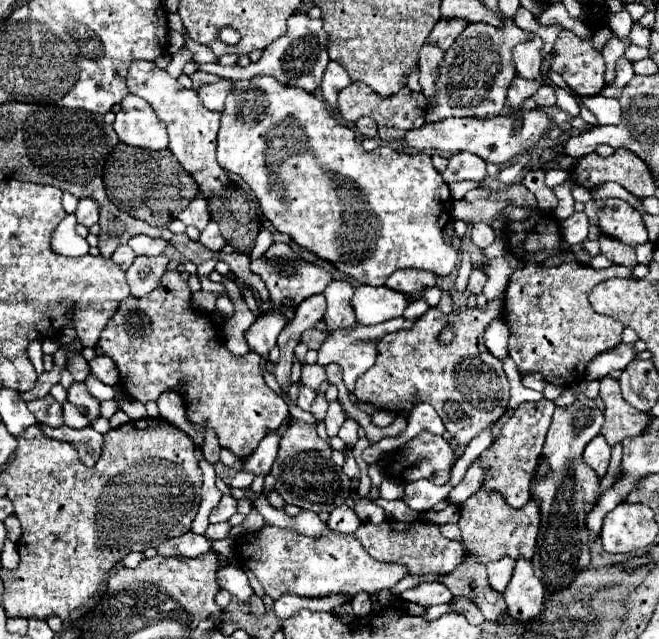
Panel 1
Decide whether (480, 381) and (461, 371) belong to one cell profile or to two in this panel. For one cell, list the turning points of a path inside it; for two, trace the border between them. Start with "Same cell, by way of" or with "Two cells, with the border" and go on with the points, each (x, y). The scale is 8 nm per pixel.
Same cell, by way of (470, 380)

